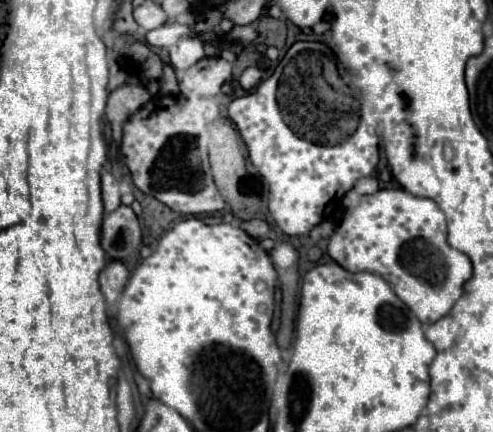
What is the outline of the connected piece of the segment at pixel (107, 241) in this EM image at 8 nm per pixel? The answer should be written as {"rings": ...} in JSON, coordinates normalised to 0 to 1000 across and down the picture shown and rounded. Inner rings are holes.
{"rings":[[[241,475],[237,488],[225,488],[225,493],[217,493],[209,502],[209,516],[205,516],[205,572],[213,576],[213,586],[225,600],[245,604],[245,600],[278,586],[282,563],[286,563],[286,521],[282,521],[282,507],[278,507],[278,498],[270,493],[270,484],[262,475]]]}

